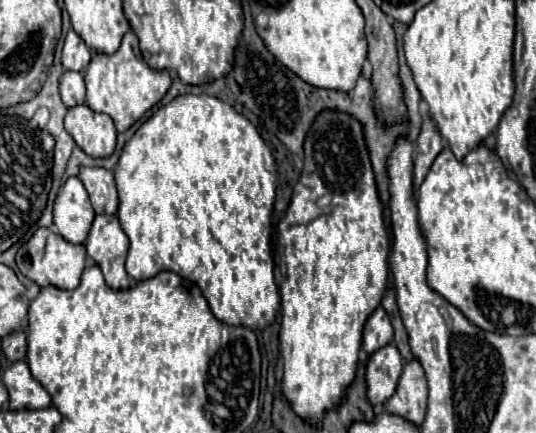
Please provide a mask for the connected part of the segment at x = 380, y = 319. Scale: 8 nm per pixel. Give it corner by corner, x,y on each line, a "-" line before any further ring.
378,306
364,326
362,350
366,354
374,354
378,348
384,348
386,344
390,344
392,338
394,338
394,328
392,328
384,308

